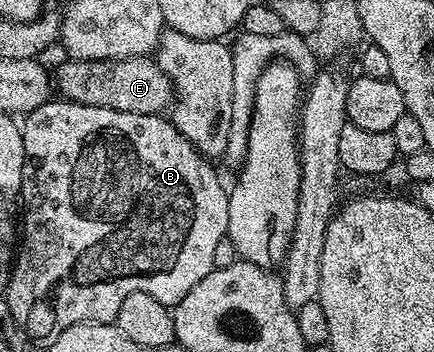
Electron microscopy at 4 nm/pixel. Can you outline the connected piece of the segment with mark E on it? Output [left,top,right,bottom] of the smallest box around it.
[54,55,174,115]

